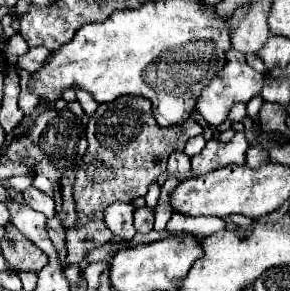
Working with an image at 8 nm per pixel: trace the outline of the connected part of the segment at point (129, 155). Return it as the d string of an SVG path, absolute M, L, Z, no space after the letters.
M121 97L115 99L113 103L101 103L95 111L95 115L89 119L87 129L85 129L85 137L87 137L87 151L81 159L81 165L77 169L77 177L73 183L73 199L75 199L75 211L77 211L77 227L73 229L65 229L65 243L67 243L67 266L70 264L79 264L85 255L95 249L105 245L107 241L111 241L113 233L105 227L103 221L103 209L109 207L115 201L121 203L131 203L137 197L145 197L147 189L151 183L157 181L157 177L167 169L167 159L173 151L183 151L185 143L195 137L201 135L203 127L199 123L195 123L193 119L187 119L185 123L173 125L173 127L161 127L155 121L153 109L149 99L141 99L141 97Z

